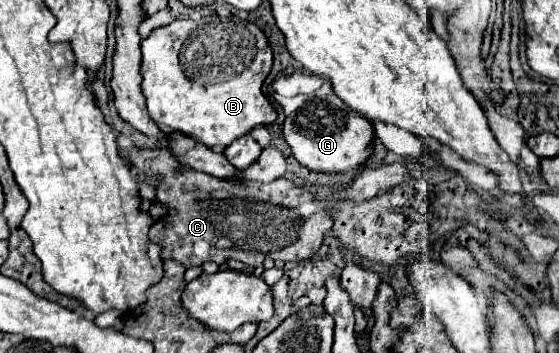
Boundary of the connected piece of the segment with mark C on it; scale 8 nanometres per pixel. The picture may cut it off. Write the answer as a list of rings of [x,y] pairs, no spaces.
[[[122,150],[122,156],[132,162],[134,168],[140,172],[148,172],[150,182],[156,184],[156,200],[166,204],[168,210],[176,210],[178,214],[168,214],[164,220],[164,232],[152,232],[150,240],[164,246],[162,260],[174,258],[186,268],[190,266],[202,266],[204,262],[216,262],[224,264],[226,260],[234,258],[248,266],[260,266],[264,258],[282,260],[282,262],[302,262],[308,260],[312,254],[318,252],[326,232],[332,228],[332,208],[324,206],[320,200],[312,196],[310,190],[304,186],[294,184],[292,180],[280,178],[270,184],[262,182],[250,182],[244,180],[244,184],[228,184],[228,180],[218,180],[210,174],[192,170],[182,166],[168,150]]]

